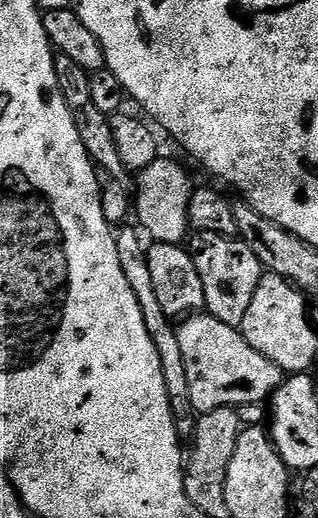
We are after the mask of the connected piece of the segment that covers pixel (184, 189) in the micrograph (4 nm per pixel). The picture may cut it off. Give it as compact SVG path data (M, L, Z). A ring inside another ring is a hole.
M161 156L154 160L154 164L150 164L150 168L139 171L135 178L134 218L136 216L135 221L139 229L152 242L181 245L190 234L188 213L190 212L190 196L194 189L192 178L184 171L183 164L167 156Z

